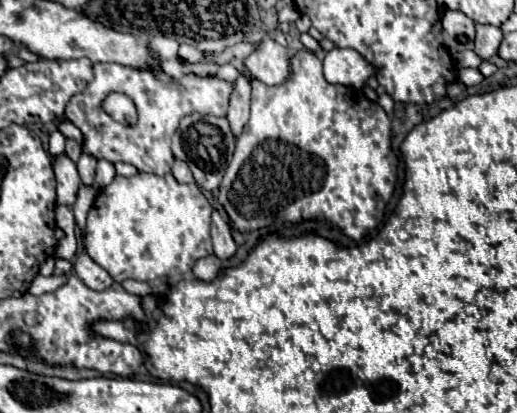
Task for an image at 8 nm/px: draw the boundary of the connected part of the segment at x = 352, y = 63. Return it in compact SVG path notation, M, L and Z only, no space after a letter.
M335 47L323 59L323 73L329 83L361 89L369 77L377 75L377 69L355 49Z

